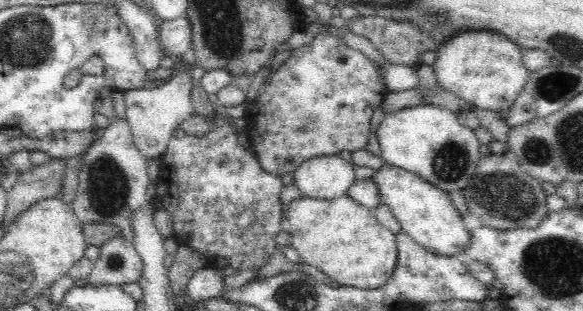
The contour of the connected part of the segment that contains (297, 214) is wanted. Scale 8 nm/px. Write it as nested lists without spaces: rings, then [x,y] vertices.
[[[349,195],[332,199],[318,200],[301,196],[291,202],[289,209],[283,213],[284,231],[290,236],[291,245],[300,254],[301,262],[319,268],[331,281],[343,287],[380,288],[390,280],[397,262],[396,234],[381,226],[372,210],[361,207]]]

